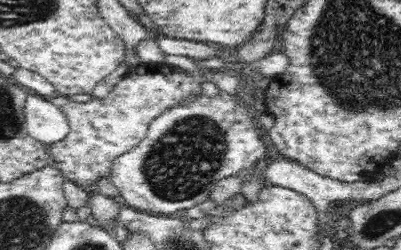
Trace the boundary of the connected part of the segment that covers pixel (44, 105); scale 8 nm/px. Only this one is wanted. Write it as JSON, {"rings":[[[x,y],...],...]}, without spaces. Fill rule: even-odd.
{"rings":[[[29,93],[24,106],[26,129],[31,137],[46,145],[67,137],[70,131],[68,120],[48,97]]]}

